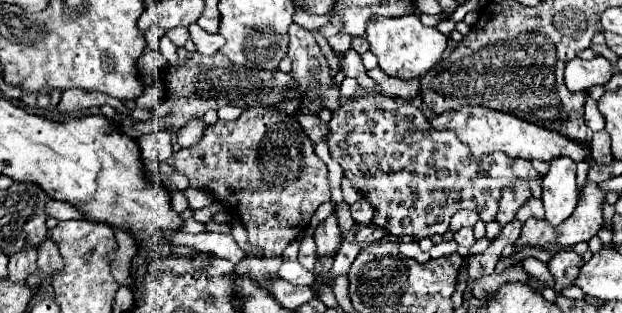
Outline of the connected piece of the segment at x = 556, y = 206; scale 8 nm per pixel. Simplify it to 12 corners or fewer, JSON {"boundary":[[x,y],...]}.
{"boundary":[[550,161],[542,183],[546,219],[560,225],[578,203],[576,163]]}

